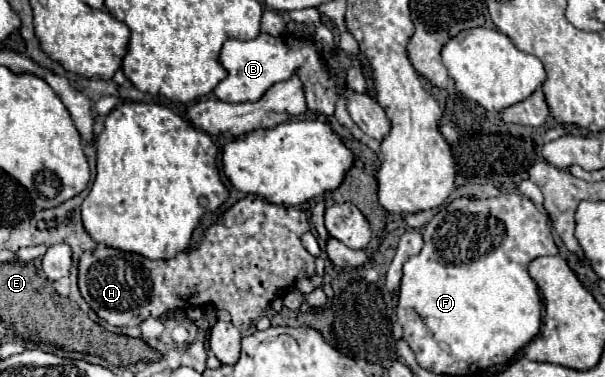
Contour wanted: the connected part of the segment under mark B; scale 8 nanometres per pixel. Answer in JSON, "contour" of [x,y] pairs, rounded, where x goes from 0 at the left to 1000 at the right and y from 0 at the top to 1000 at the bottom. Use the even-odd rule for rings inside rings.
{"contour":[[[430,88],[417,109],[377,103],[367,125],[364,167],[377,183],[377,204],[357,225],[354,247],[370,273],[420,273],[436,252],[436,241],[443,241],[443,231],[450,231],[450,220],[473,215],[483,199],[496,199],[496,215],[502,220],[502,257],[506,257],[509,294],[549,305],[555,268],[569,241],[536,188],[522,119],[509,103],[493,103],[483,93],[450,98],[443,88]]]}

